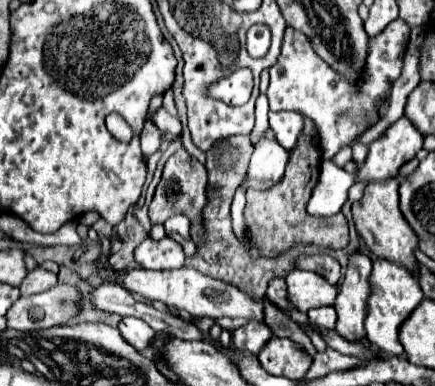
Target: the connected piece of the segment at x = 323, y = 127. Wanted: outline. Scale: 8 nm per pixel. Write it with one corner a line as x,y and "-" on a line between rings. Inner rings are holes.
397,18
391,22
379,36
369,40
369,58
365,66
365,80
355,86
345,78
337,76
313,50
305,34
287,28
283,48
277,64
269,70
270,82
267,89
269,109
273,112
296,111
309,116
319,130
323,158
331,158
341,146
349,144
363,130
373,126
379,120
375,110
375,100
379,96
389,96
391,82
401,74
403,66
403,42
409,36
407,24

